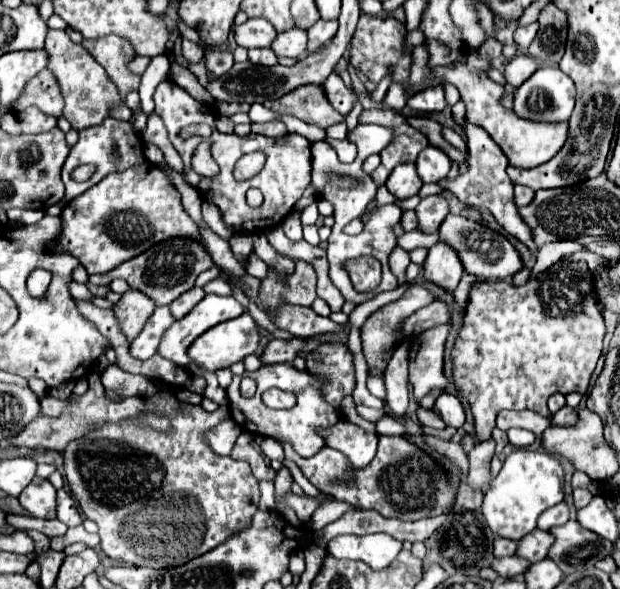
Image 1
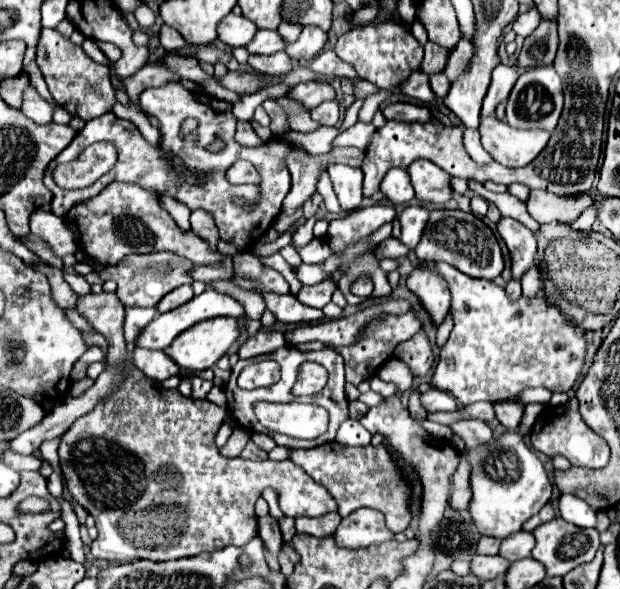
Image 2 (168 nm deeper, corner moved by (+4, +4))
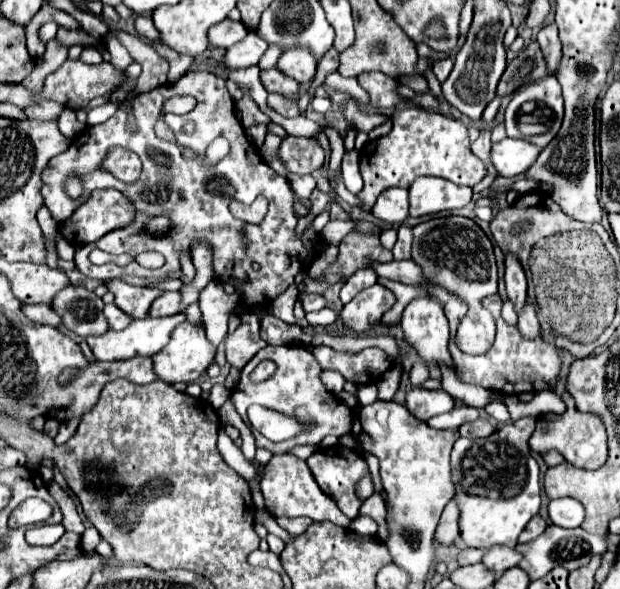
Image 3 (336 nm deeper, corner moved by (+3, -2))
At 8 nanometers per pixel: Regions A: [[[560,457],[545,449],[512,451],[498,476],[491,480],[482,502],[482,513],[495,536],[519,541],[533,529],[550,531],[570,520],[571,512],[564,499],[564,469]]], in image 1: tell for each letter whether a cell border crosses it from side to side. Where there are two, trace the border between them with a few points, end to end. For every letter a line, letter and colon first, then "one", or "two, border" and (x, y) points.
A: two, border (562, 500), (549, 507), (537, 519), (537, 527)

